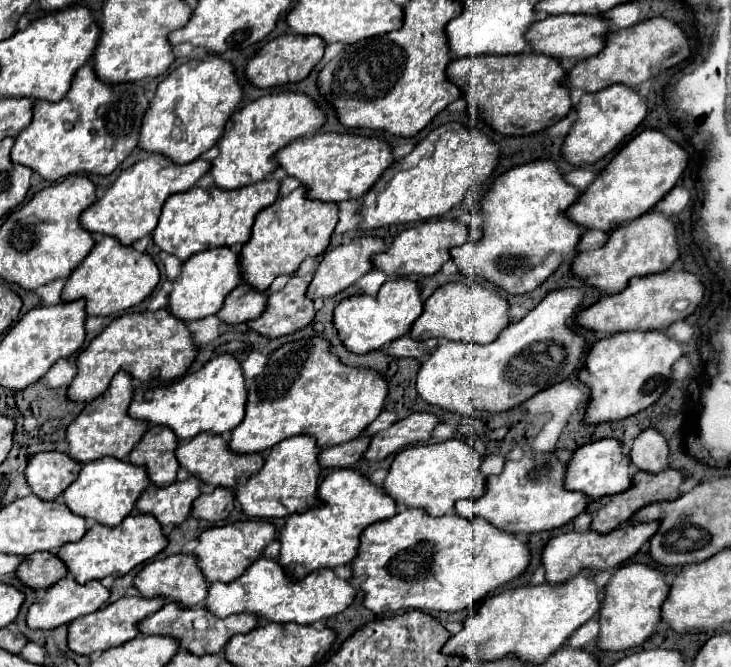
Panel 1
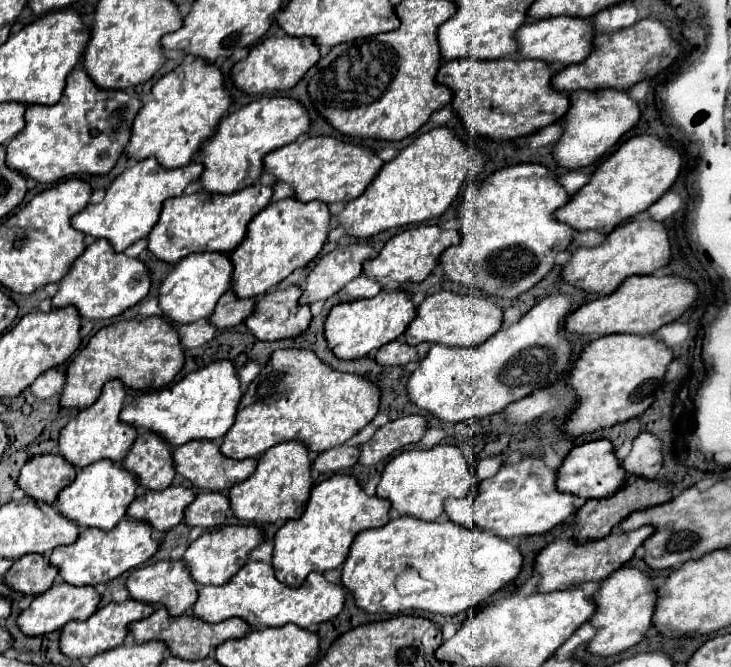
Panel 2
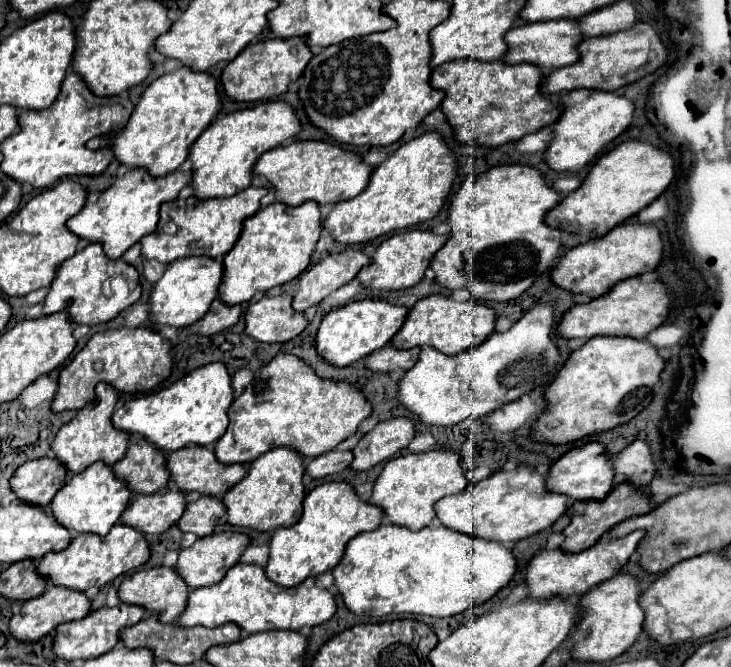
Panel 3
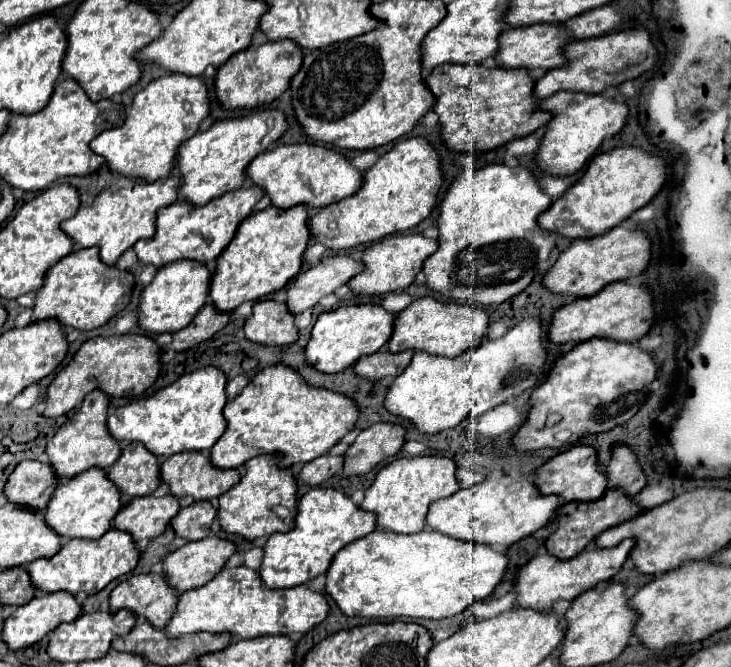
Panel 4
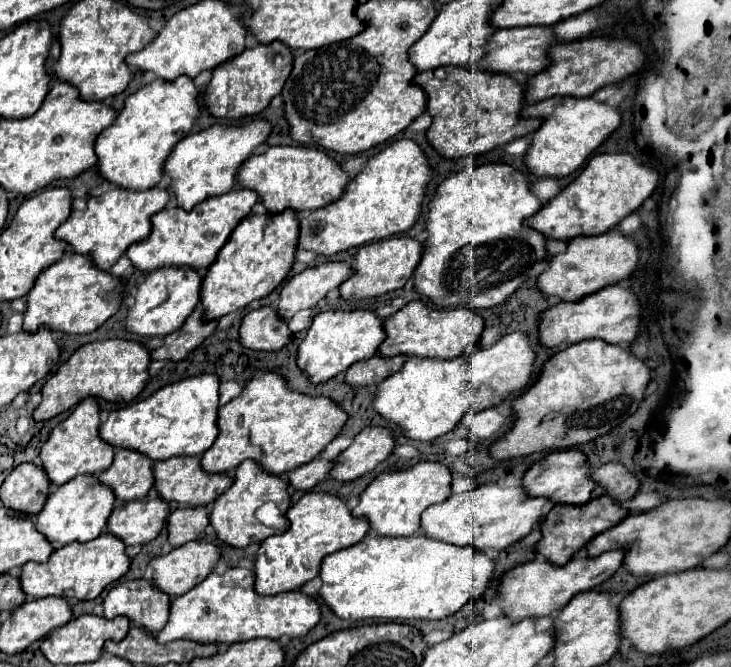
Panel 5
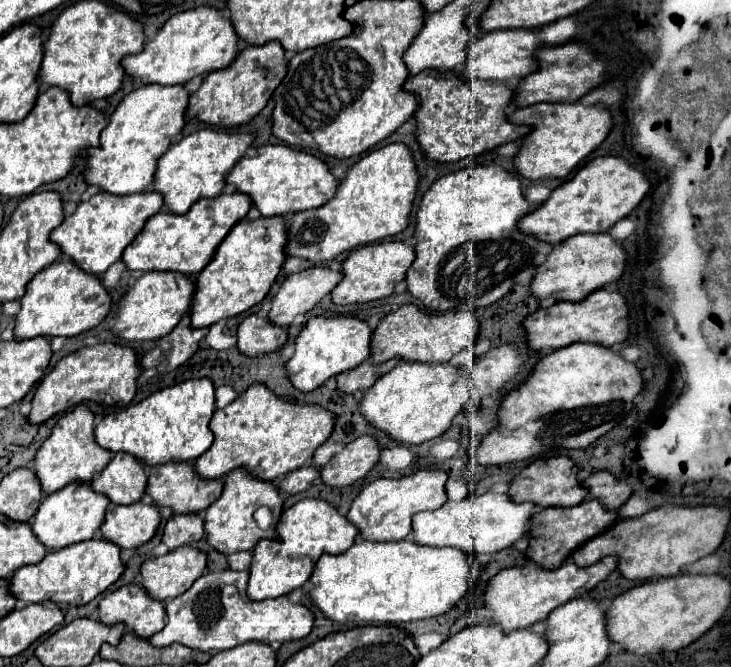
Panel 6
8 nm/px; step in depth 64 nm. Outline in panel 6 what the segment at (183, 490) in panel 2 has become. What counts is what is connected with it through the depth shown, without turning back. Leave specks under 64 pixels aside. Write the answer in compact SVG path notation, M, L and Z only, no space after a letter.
M110 504L104 524L100 526L102 540L116 544L118 548L138 548L146 544L160 524L160 514L154 504Z

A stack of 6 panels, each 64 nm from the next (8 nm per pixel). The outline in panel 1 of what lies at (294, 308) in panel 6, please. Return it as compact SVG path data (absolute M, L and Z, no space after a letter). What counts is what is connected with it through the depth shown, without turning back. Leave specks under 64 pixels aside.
M362 236L362 238L354 238L350 244L342 244L342 246L336 246L332 248L330 252L326 252L312 276L312 282L308 286L308 292L306 296L310 300L314 298L326 298L326 296L334 296L338 292L342 292L344 288L352 286L358 278L362 278L364 274L368 274L372 270L372 256L384 252L388 248L388 244L378 238L378 236Z

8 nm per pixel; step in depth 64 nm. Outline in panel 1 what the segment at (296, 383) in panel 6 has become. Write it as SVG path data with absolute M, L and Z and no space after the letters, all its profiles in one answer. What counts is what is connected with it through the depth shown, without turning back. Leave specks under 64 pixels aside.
M388 280L376 296L352 296L342 300L334 308L332 324L338 332L340 342L346 346L352 354L366 354L372 350L384 348L384 344L404 336L408 328L412 328L414 320L422 312L422 300L420 300L420 288L412 280Z

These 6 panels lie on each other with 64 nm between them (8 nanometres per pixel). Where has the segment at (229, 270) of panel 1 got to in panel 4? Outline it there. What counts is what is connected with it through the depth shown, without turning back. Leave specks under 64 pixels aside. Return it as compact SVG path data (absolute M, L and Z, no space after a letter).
M190 260L160 268L152 282L142 290L142 298L136 308L138 328L148 334L178 332L180 328L186 328L186 324L190 324L194 318L194 312L198 312L198 308L202 308L202 304L208 300L210 278L212 272L204 264L190 264Z

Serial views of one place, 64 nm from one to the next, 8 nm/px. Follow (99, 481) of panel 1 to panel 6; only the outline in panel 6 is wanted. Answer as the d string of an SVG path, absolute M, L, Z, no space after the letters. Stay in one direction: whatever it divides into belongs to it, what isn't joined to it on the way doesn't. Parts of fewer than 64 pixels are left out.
M72 484L70 488L62 488L62 492L52 492L42 498L38 512L32 518L32 532L48 550L60 550L76 542L92 540L92 534L102 526L108 504L110 502L94 492L90 484Z

